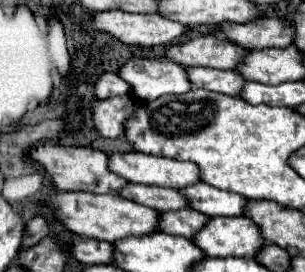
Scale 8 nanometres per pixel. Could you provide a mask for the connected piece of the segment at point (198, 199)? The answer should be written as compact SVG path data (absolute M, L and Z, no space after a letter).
M204 182L192 184L182 188L184 198L192 202L192 210L198 210L206 216L242 216L246 198L240 194L232 194L226 190L216 190L214 186L208 186Z

